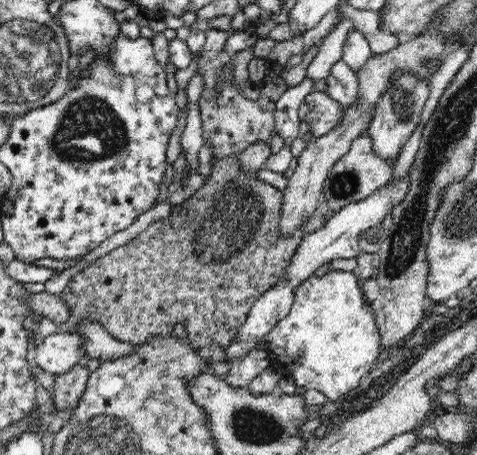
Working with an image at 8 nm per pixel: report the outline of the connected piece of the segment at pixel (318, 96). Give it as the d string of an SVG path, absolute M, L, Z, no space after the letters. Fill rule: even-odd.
M312 92L306 96L309 112L304 120L310 127L314 138L325 136L342 125L345 118L344 105L331 98L325 92Z

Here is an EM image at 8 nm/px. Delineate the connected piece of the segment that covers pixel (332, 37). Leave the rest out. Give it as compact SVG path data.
M342 19L326 36L321 44L320 51L316 54L310 66L306 78L313 81L326 79L331 69L343 58L344 42L348 34L355 30L356 26L351 19Z

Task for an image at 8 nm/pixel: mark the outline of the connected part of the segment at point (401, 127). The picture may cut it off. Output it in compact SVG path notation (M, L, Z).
M402 74L398 78L394 76L394 80L390 80L386 92L373 108L374 118L366 132L372 139L372 149L376 155L392 163L396 162L404 143L416 128L420 128L419 123L430 90L430 83L414 74Z

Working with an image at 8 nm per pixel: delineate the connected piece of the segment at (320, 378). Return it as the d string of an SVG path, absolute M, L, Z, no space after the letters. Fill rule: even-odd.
M330 270L322 277L314 275L300 286L294 288L294 304L290 312L279 320L270 333L265 336L265 348L269 352L270 365L281 376L292 376L295 380L298 395L306 394L306 390L318 390L336 402L344 398L352 388L356 388L366 374L370 374L378 362L380 354L381 333L374 321L374 311L364 299L364 291L360 287L360 276L355 272Z

